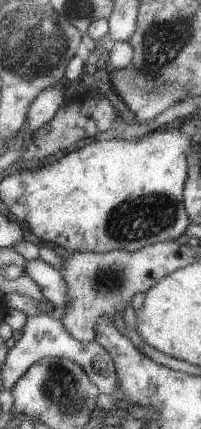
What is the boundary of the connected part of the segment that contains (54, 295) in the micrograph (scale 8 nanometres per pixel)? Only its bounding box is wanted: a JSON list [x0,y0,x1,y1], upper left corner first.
[25,259,70,308]

